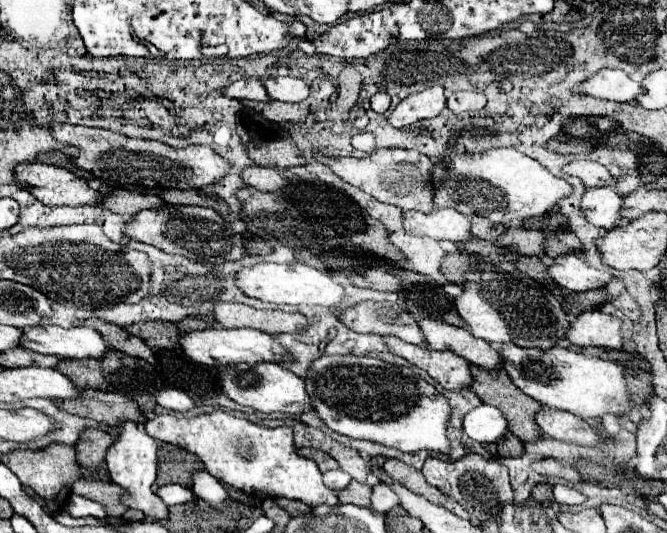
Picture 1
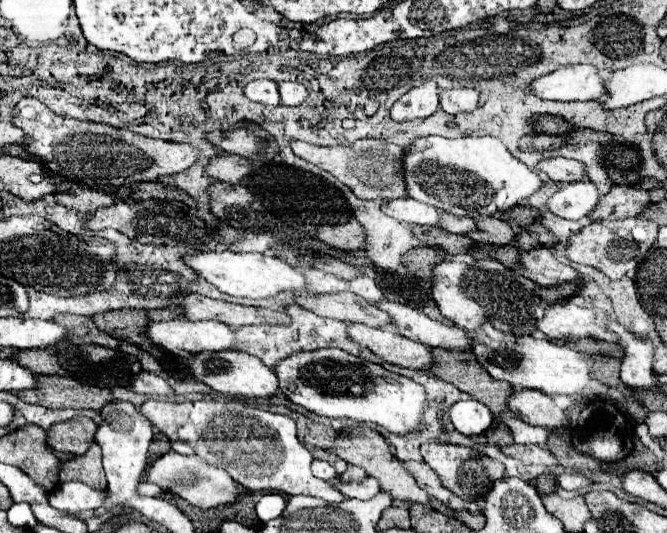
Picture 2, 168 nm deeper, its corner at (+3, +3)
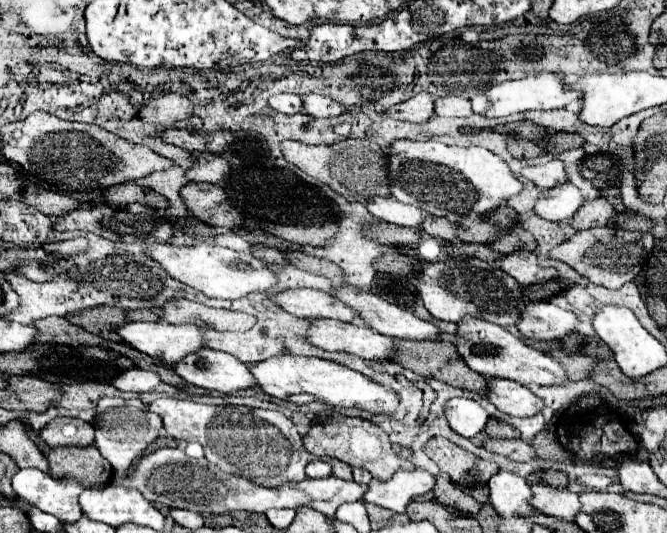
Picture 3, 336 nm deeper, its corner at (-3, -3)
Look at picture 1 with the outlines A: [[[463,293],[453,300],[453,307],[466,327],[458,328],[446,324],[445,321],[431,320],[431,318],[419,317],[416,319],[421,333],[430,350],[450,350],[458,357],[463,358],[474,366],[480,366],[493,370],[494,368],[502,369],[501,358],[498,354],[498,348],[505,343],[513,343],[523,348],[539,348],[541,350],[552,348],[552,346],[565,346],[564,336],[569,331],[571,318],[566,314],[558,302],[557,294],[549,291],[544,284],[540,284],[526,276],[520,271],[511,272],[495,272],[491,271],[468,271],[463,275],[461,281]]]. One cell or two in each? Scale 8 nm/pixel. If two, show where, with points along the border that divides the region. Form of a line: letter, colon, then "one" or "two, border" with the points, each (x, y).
A: two, border (466, 326), (473, 336), (485, 339), (496, 347)

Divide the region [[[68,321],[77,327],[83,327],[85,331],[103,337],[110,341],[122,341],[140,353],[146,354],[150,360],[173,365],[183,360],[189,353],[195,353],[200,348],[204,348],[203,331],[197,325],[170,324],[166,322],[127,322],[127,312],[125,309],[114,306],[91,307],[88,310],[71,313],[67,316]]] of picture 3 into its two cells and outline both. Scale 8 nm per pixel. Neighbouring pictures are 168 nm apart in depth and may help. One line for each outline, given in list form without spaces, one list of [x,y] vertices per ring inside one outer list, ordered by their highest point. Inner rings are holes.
[[[106,305],[91,307],[88,310],[79,311],[79,313],[71,313],[67,318],[72,325],[83,327],[89,333],[106,340],[123,342],[123,339],[114,332],[114,328],[127,322],[125,309]]]
[[[126,322],[114,328],[114,332],[123,339],[130,347],[140,353],[146,354],[150,360],[159,360],[159,362],[173,365],[183,360],[183,357],[189,353],[195,353],[200,348],[204,348],[203,331],[197,325],[170,324],[166,322]]]

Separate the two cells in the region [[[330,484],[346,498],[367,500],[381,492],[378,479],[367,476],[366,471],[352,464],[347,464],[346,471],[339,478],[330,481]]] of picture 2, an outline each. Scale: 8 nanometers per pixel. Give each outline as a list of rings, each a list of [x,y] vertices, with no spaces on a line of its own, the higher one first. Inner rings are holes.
[[[347,464],[347,469],[339,476],[341,483],[361,482],[366,479],[367,473],[362,468],[352,464]]]
[[[367,476],[361,482],[341,483],[339,478],[330,481],[330,484],[342,492],[346,498],[360,500],[372,499],[381,492],[378,479]]]

